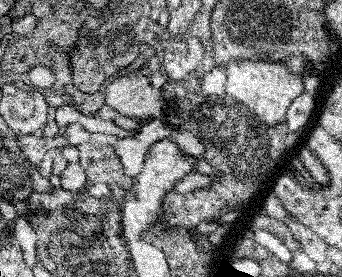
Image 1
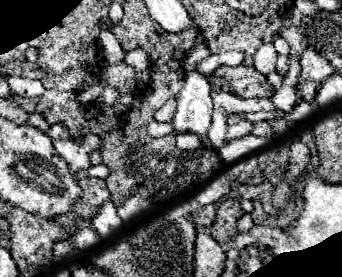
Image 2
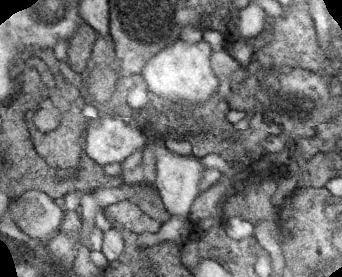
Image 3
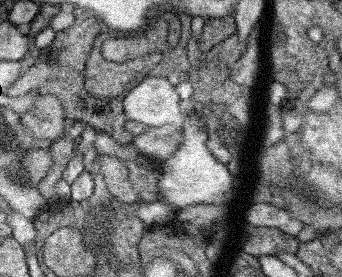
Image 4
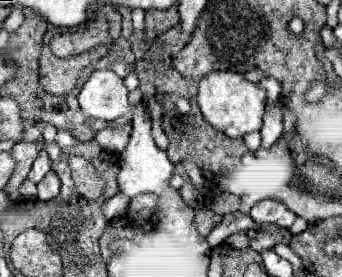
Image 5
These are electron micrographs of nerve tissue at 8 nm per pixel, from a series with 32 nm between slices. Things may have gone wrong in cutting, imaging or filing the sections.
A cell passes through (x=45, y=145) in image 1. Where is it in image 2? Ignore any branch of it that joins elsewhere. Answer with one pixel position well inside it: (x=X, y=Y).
(x=314, y=67)

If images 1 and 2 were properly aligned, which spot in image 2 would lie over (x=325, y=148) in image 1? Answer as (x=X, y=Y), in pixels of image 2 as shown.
(x=28, y=199)

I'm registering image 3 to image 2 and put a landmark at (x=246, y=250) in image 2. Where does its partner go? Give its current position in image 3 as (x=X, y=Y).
(x=57, y=19)

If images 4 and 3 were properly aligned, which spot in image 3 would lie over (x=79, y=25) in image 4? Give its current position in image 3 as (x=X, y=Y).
(x=6, y=119)

